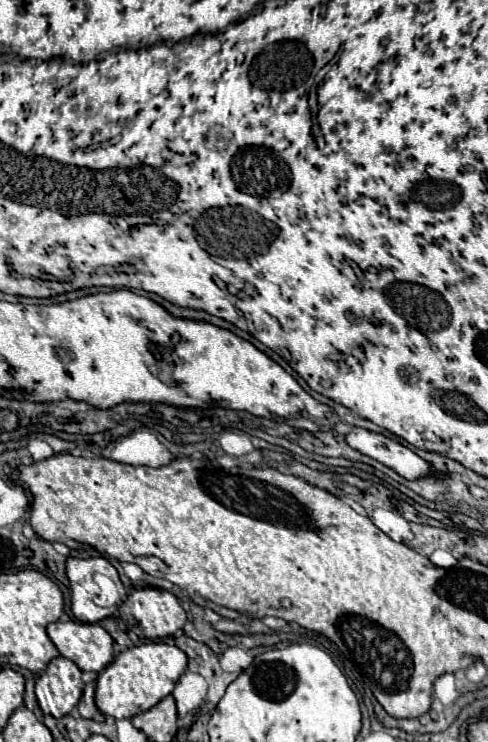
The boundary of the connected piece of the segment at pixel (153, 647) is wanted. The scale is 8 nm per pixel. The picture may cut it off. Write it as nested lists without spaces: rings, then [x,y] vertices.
[[[149,642],[141,646],[127,648],[119,652],[111,664],[99,674],[95,684],[95,704],[103,716],[113,716],[115,720],[133,718],[135,714],[147,712],[159,700],[173,692],[175,682],[187,668],[187,654],[177,646]]]

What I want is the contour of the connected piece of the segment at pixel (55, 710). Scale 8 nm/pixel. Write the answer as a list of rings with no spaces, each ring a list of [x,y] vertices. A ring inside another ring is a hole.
[[[53,658],[35,685],[35,694],[45,714],[61,718],[77,706],[83,692],[81,670],[67,658]]]

